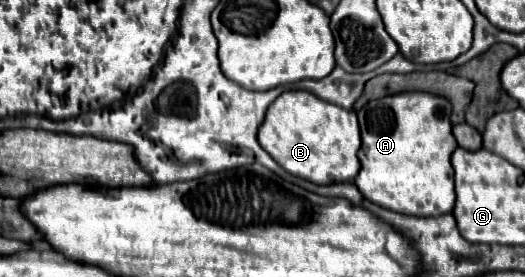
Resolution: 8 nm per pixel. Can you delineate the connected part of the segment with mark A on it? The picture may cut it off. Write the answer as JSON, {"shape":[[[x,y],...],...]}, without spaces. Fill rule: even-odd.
{"shape":[[[400,92],[378,98],[360,108],[358,120],[362,130],[362,148],[358,152],[358,158],[362,162],[362,170],[356,176],[354,184],[358,186],[362,196],[376,202],[378,206],[412,216],[440,216],[452,212],[456,194],[450,156],[458,148],[458,142],[452,134],[450,114],[452,114],[450,102],[442,96],[428,92]]]}

